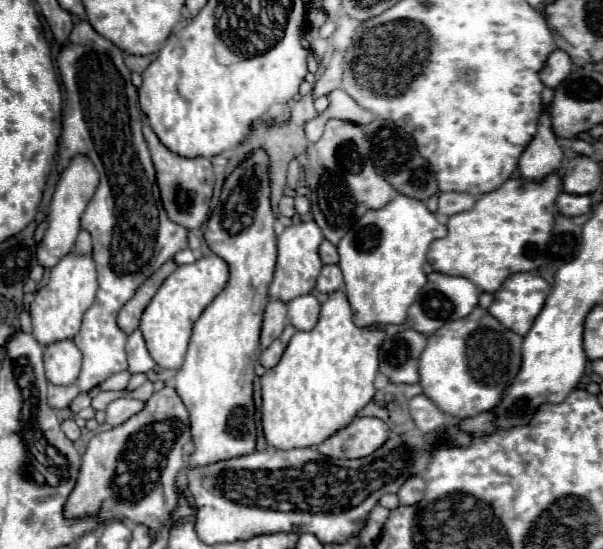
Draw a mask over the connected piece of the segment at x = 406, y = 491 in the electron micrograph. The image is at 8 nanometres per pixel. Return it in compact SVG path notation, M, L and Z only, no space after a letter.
M414 475L414 479L406 479L406 483L400 487L398 491L398 497L400 497L400 503L402 505L414 505L418 501L424 499L424 479Z

